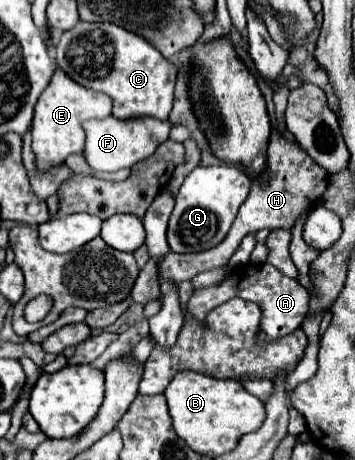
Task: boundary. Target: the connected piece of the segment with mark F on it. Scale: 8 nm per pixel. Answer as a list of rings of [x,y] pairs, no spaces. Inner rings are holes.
[[[111,115],[105,119],[91,119],[85,121],[85,133],[87,133],[87,143],[85,143],[85,159],[93,171],[119,171],[119,169],[129,169],[141,159],[147,159],[153,155],[153,151],[159,147],[159,143],[169,139],[171,123],[165,121],[161,123],[159,119],[133,119],[133,123],[121,123],[121,119],[113,119]]]

